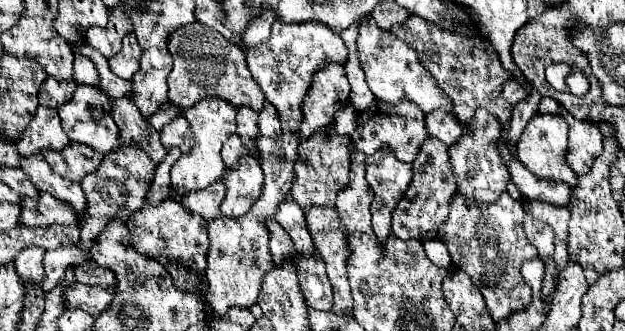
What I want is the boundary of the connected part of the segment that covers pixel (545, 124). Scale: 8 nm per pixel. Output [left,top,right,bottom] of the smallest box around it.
[517,114,577,190]

